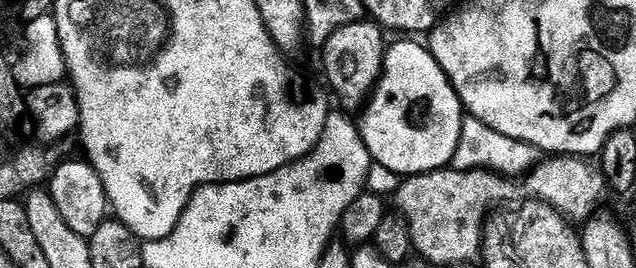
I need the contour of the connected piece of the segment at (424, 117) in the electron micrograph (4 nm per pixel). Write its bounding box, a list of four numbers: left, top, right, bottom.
[363,43,465,177]

